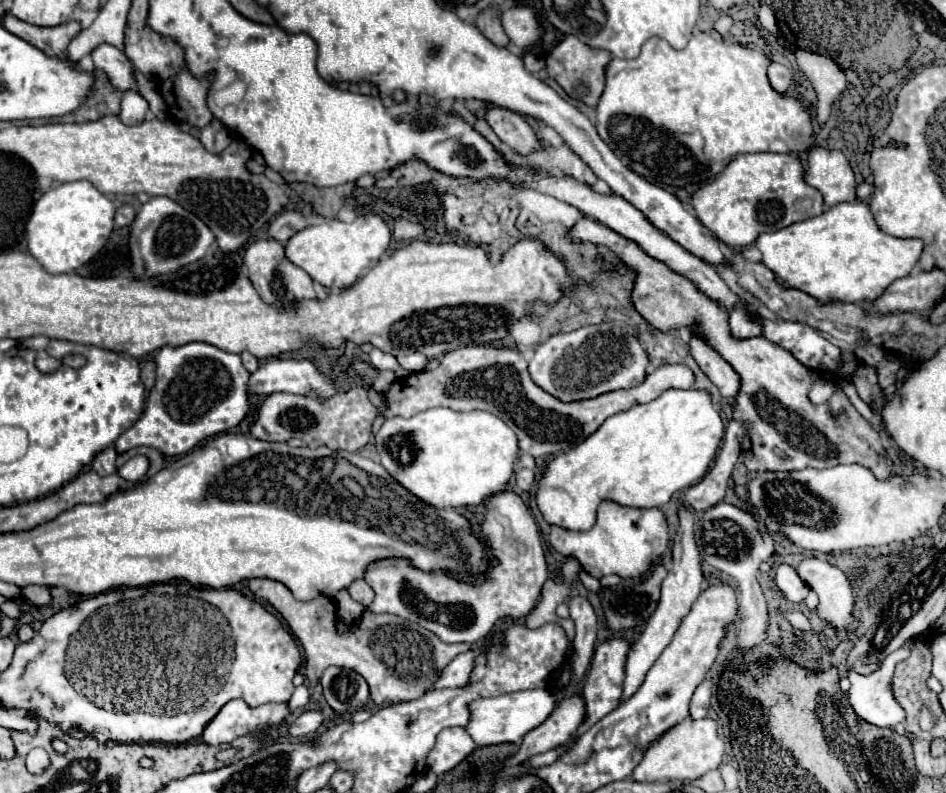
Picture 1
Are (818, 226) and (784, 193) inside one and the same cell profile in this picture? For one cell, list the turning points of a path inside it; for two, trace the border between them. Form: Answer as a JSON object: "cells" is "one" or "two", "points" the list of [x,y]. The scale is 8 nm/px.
{"cells":"two","points":[[754,244],[761,233],[772,233],[789,227],[793,223],[818,217],[824,213],[825,207]]}

